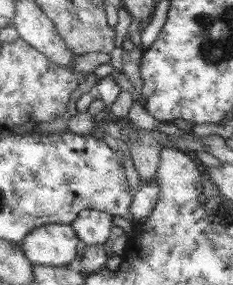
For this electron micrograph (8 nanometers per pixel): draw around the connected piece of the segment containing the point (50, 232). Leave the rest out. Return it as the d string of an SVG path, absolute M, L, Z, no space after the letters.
M48 224L36 228L21 244L33 265L65 267L78 255L80 237L72 224Z

